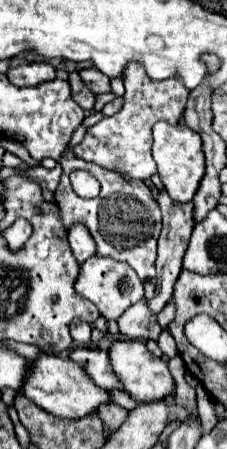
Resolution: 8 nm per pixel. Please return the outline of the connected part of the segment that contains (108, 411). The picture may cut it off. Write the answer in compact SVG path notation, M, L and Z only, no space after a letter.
M114 402L102 404L98 412L102 414L102 420L104 420L108 432L116 432L116 430L120 428L120 424L122 424L122 422L126 420L126 416L128 416L128 410L122 408L122 406L118 406L118 404L114 404Z

